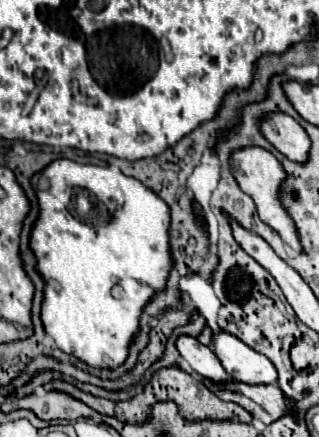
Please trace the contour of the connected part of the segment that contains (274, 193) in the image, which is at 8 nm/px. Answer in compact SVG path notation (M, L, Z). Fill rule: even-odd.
M242 148L238 152L232 154L232 160L230 160L230 168L232 168L232 174L236 178L236 182L240 184L240 188L252 196L256 208L258 208L258 214L260 214L260 220L264 220L268 226L272 226L280 236L282 240L292 246L298 254L302 252L302 244L300 244L300 238L298 238L298 230L296 230L296 224L294 220L290 218L290 214L286 212L286 208L282 206L280 202L280 190L282 190L282 184L286 180L286 170L282 168L282 164L264 148Z

